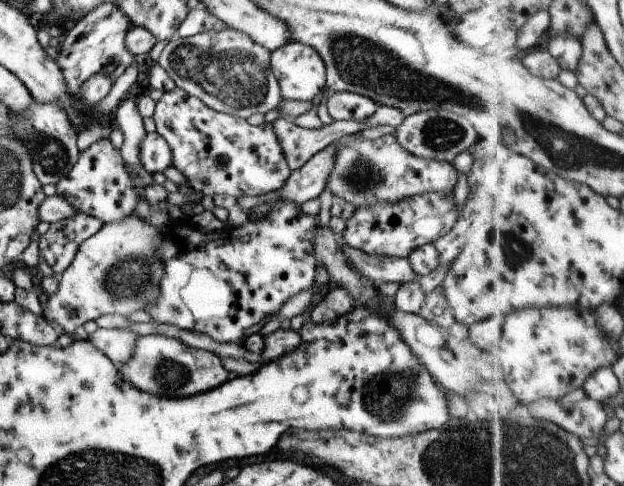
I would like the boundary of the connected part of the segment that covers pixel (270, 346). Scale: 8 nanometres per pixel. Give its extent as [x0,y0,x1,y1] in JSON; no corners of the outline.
[260,325,301,361]

